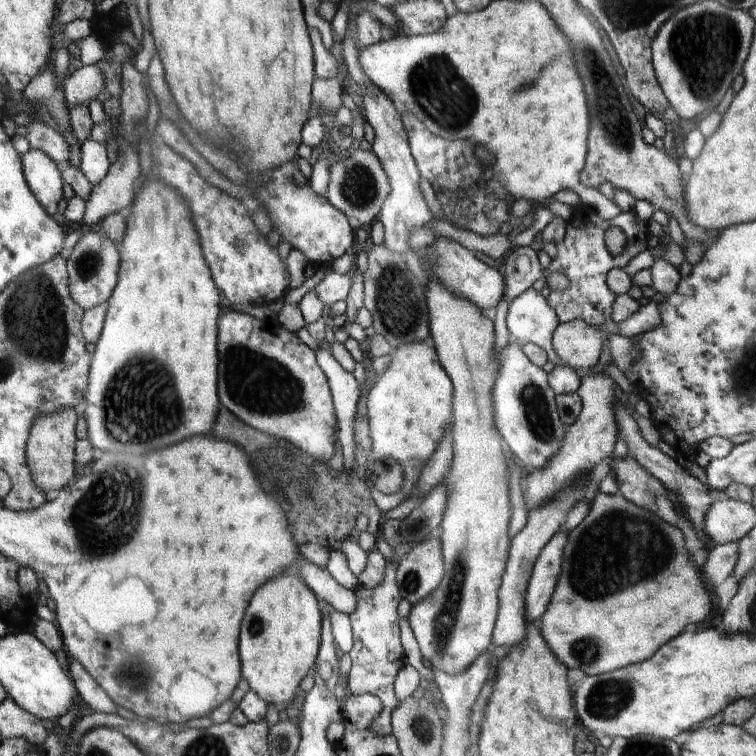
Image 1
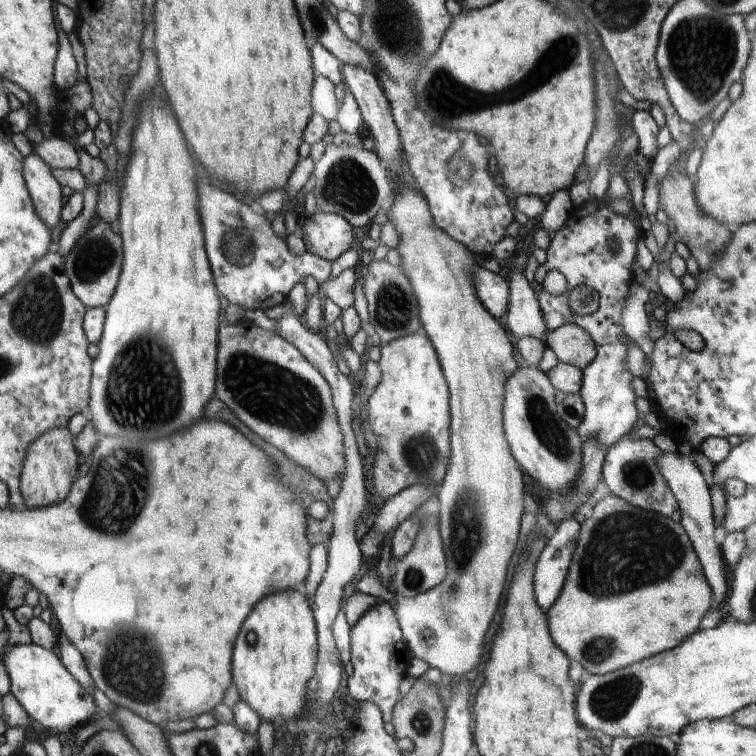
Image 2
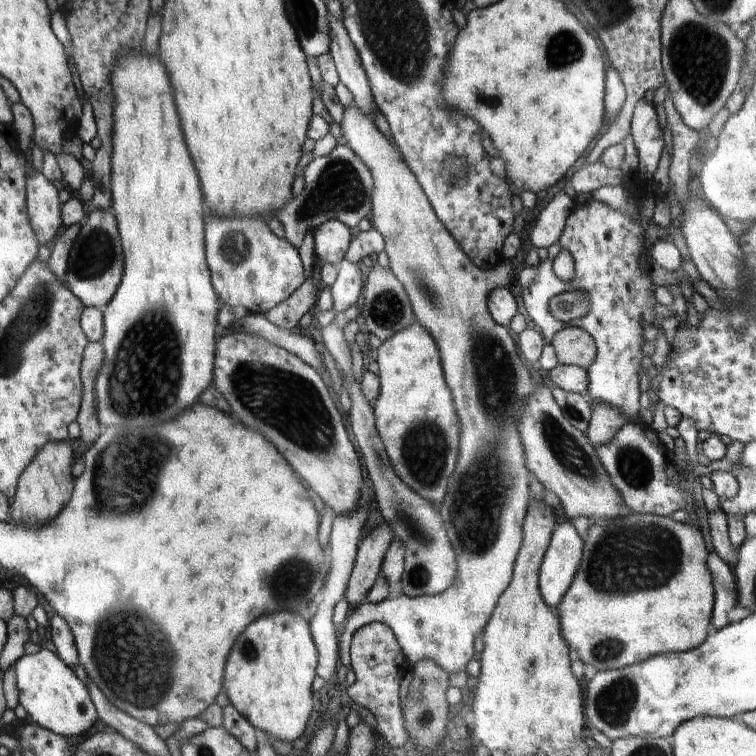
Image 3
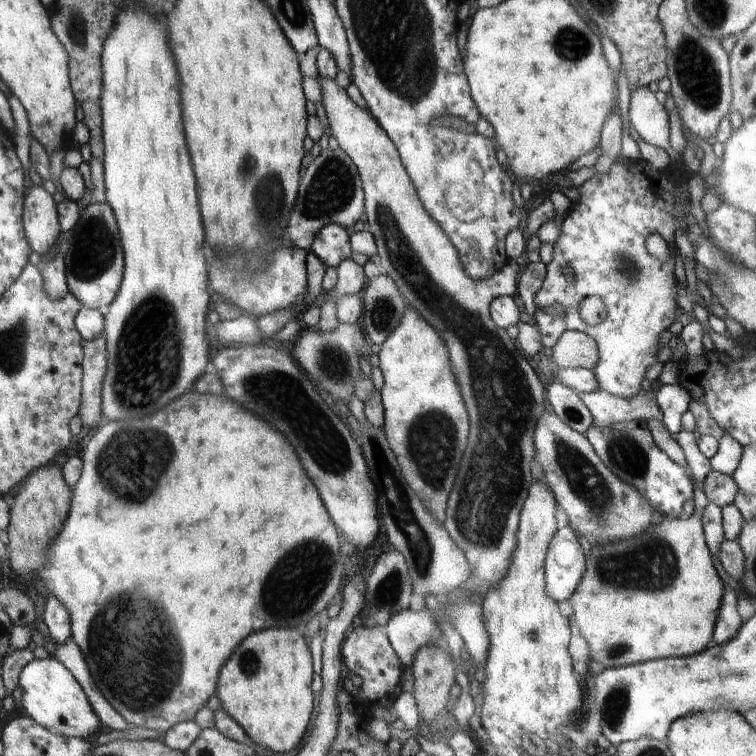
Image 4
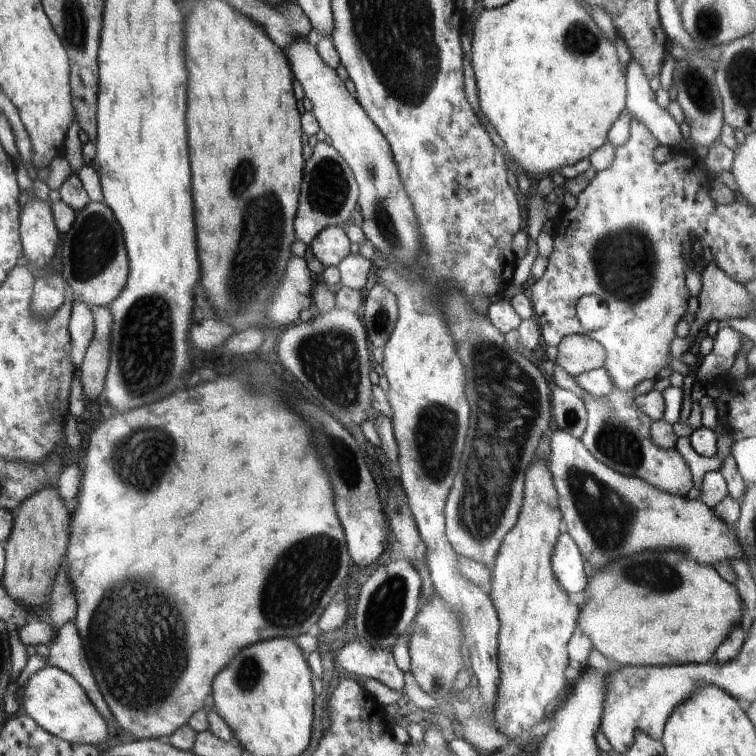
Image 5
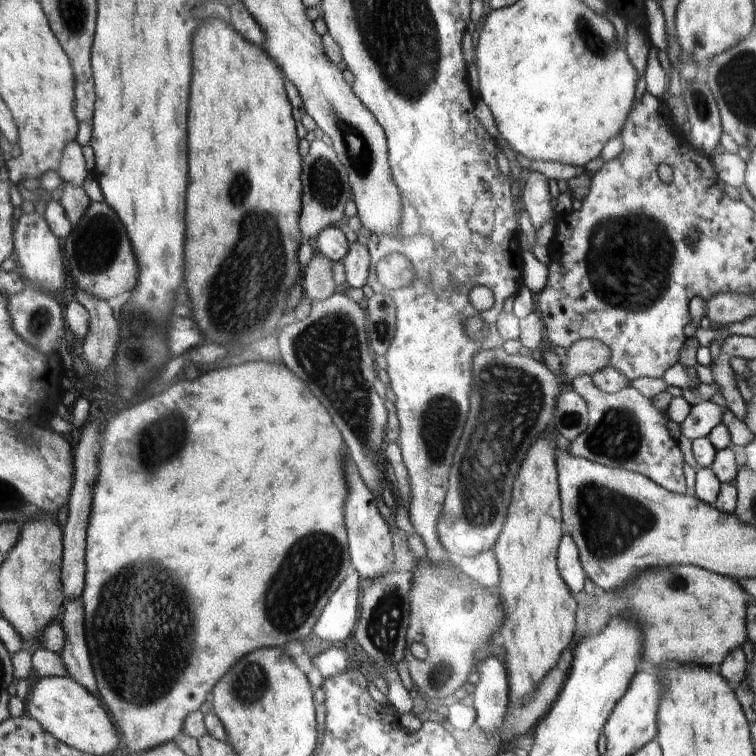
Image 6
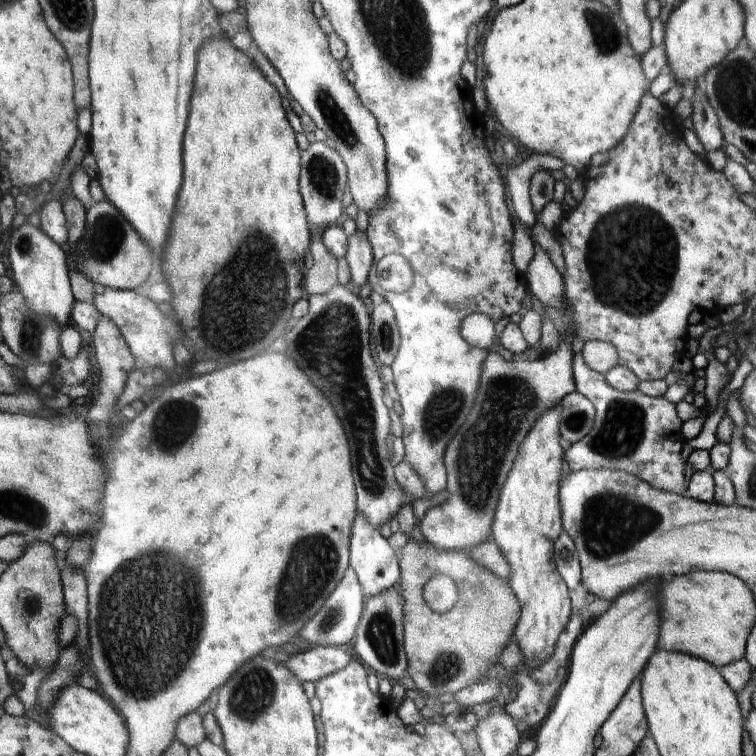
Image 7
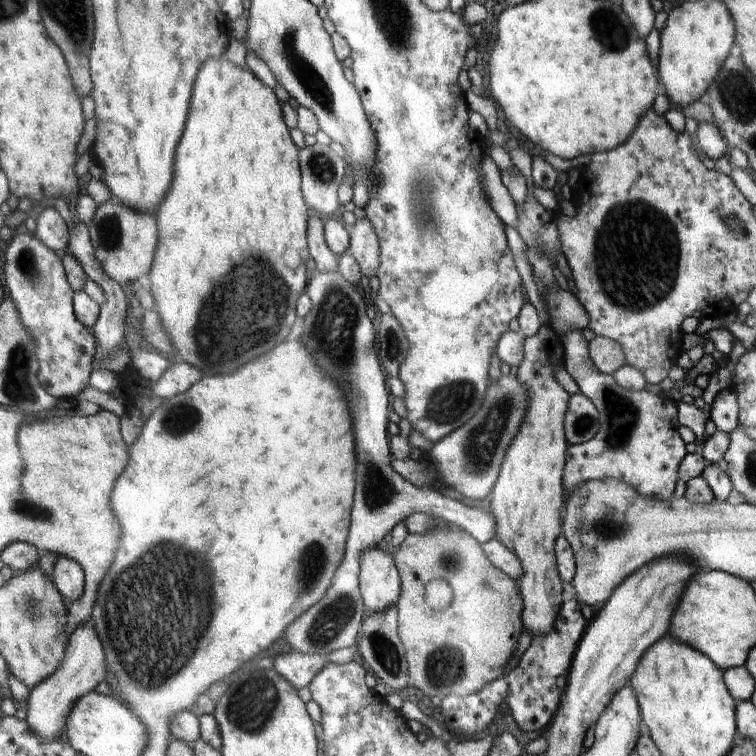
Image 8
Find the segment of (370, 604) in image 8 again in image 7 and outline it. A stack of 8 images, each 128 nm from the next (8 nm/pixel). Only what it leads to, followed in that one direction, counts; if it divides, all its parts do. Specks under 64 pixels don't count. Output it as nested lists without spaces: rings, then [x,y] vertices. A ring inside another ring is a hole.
[[[359,511],[356,512],[355,523],[352,524],[351,533],[351,566],[358,574],[360,585],[363,586],[364,593],[368,597],[372,594],[380,594],[388,590],[390,586],[400,583],[400,568],[398,568],[398,558],[392,552],[392,546],[382,538],[382,534],[364,520],[364,516]]]

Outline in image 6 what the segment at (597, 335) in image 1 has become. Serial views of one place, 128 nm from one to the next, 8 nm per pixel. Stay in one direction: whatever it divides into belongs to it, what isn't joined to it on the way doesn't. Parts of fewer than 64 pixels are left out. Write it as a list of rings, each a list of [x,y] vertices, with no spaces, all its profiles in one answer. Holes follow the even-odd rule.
[[[576,339],[575,344],[568,348],[562,357],[562,371],[567,374],[567,386],[579,375],[592,375],[603,371],[611,365],[611,350],[597,339]]]

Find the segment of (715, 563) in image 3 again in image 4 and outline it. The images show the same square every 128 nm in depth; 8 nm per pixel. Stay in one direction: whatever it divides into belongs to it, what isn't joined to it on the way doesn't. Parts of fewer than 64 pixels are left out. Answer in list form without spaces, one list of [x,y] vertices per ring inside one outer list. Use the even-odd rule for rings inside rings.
[[[727,579],[727,581],[730,583],[730,586],[728,587],[728,592],[723,596],[721,609],[719,610],[714,629],[716,645],[723,645],[732,640],[744,624],[740,615],[738,615],[738,611],[736,611],[738,594],[741,589],[739,585],[736,585],[730,579]]]

